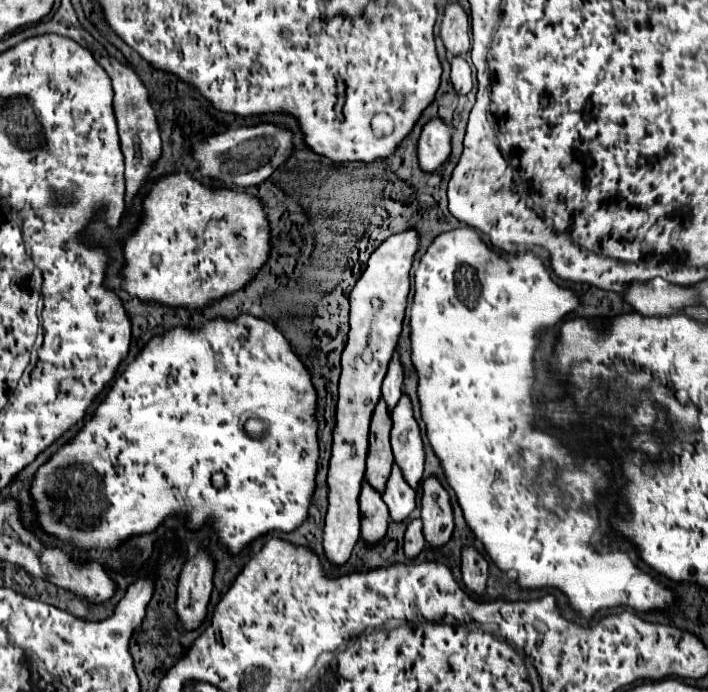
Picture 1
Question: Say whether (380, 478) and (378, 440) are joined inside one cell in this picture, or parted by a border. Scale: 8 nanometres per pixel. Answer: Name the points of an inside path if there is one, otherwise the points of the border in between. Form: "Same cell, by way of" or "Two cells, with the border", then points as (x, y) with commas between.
Same cell, by way of (375, 460)

